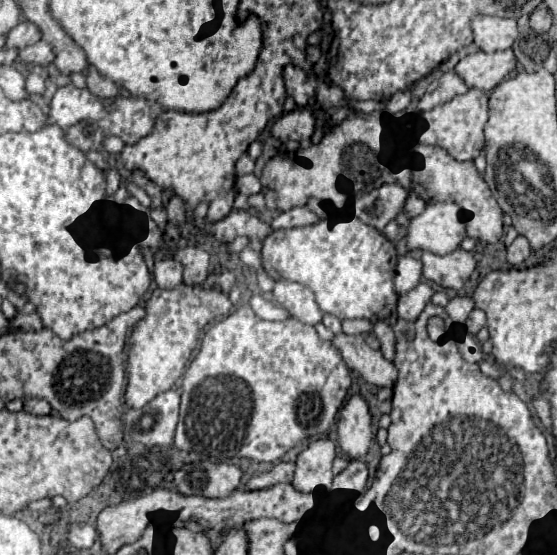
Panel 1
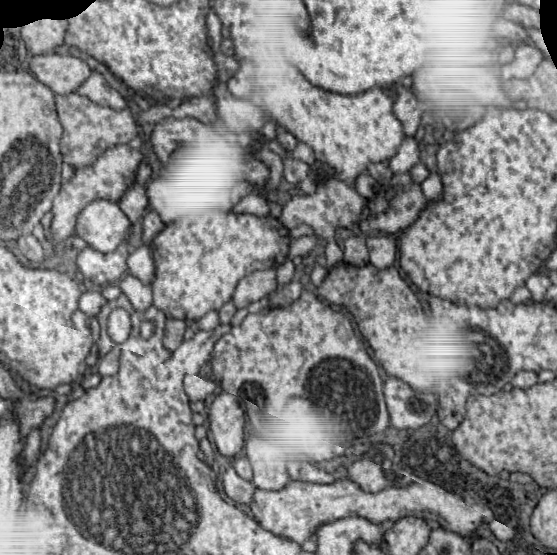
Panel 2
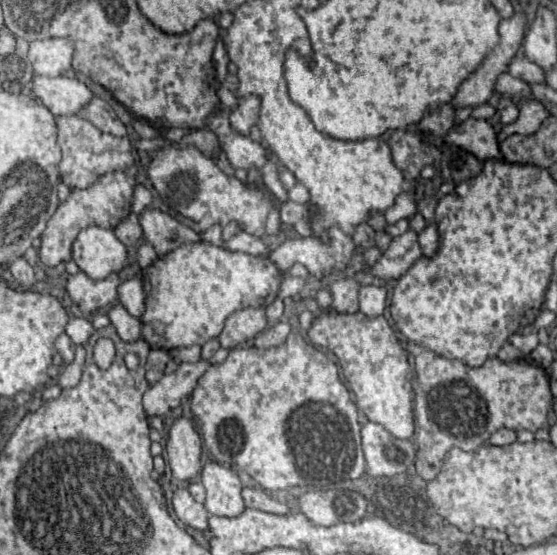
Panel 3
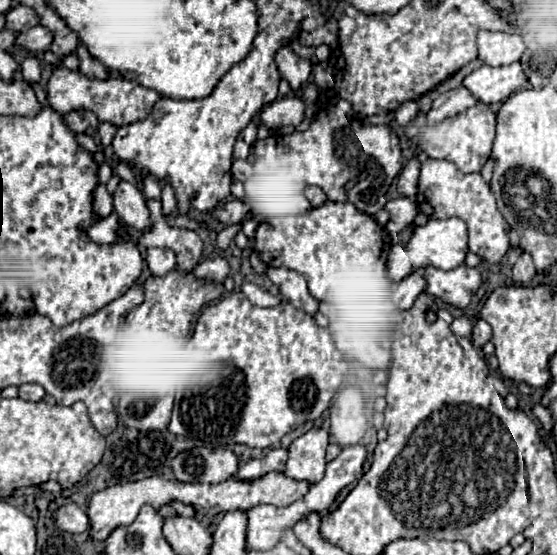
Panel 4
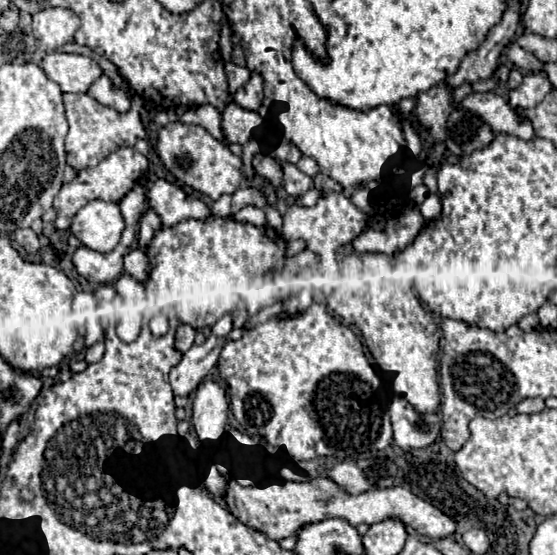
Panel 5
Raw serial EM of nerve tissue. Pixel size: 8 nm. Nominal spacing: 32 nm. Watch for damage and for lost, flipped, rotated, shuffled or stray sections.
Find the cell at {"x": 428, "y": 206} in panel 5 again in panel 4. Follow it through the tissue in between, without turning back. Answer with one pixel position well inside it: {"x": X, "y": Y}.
{"x": 102, "y": 202}

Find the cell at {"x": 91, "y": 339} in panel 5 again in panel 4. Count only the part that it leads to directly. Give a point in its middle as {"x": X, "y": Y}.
{"x": 482, "y": 333}

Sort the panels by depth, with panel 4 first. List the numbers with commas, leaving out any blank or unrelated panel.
4, 1, 3, 2, 5

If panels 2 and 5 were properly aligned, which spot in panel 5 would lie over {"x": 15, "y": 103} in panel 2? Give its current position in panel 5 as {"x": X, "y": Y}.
{"x": 21, "y": 98}

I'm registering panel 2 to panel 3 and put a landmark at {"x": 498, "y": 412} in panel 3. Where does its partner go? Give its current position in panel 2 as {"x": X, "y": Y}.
{"x": 517, "y": 355}

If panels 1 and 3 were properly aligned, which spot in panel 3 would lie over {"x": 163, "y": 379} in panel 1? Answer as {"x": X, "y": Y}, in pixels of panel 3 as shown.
{"x": 376, "y": 408}

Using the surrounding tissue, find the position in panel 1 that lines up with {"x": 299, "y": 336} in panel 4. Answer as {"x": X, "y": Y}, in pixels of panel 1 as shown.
{"x": 305, "y": 351}

